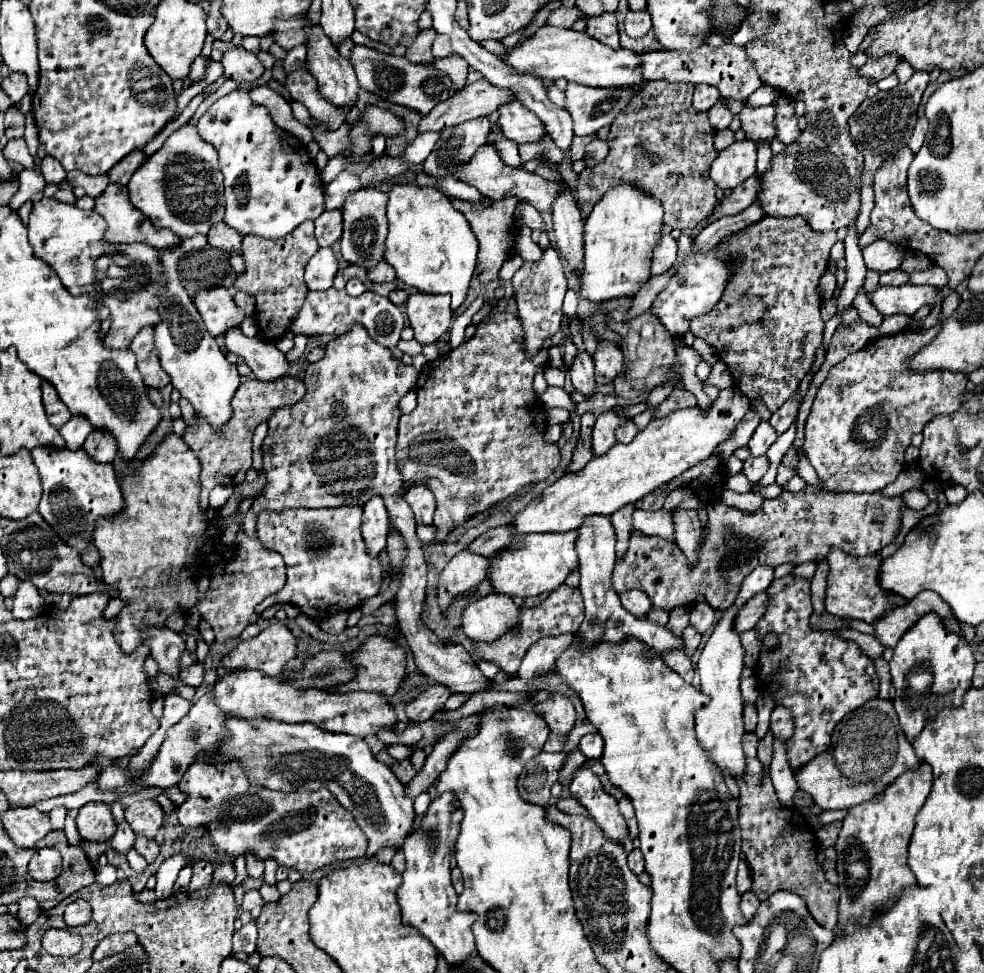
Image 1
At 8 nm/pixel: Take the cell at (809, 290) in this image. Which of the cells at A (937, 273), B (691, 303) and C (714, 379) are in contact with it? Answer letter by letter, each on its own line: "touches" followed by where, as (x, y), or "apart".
A: apart
B: touches (717, 301)
C: touches (729, 370)

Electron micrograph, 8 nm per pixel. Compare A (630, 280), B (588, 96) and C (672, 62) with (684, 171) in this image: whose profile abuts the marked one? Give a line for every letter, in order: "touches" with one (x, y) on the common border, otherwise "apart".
A: touches (635, 188)
B: touches (624, 108)
C: touches (671, 81)

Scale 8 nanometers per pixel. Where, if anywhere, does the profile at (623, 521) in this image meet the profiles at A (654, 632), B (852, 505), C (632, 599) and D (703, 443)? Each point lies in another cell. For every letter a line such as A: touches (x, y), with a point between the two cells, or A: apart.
A: touches (615, 537)
B: touches (628, 547)
C: apart
D: touches (619, 508)

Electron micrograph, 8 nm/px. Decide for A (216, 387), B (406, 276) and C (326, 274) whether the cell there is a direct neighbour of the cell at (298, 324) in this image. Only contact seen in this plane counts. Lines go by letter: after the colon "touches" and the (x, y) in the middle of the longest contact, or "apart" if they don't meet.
A: apart
B: apart
C: touches (321, 290)

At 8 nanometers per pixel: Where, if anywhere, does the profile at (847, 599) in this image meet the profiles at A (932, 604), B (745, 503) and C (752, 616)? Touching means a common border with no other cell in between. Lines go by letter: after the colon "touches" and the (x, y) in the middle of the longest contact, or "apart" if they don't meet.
A: touches (889, 611)
B: apart
C: apart

